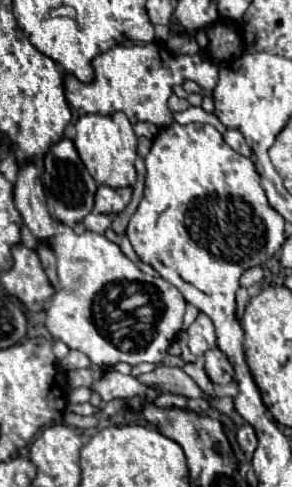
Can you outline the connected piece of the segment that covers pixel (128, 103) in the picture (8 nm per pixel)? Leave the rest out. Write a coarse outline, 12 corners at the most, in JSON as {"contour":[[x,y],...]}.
{"contour":[[162,42],[114,46],[90,84],[66,74],[82,114],[174,122],[174,86],[218,84],[218,66]]}

